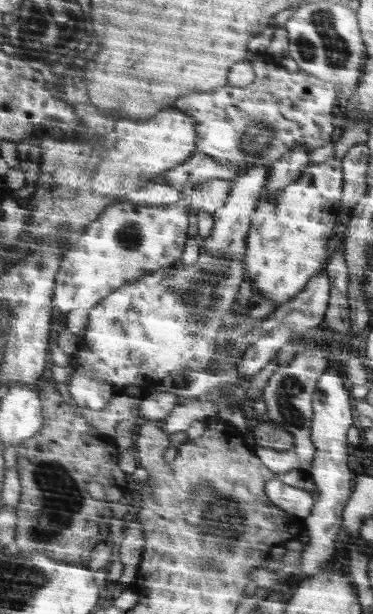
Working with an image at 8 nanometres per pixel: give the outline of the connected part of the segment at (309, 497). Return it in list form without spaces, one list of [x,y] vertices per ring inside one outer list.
[[[269,481],[266,485],[266,495],[277,508],[283,509],[295,516],[306,519],[311,514],[315,493],[294,490],[289,485],[279,481]]]

